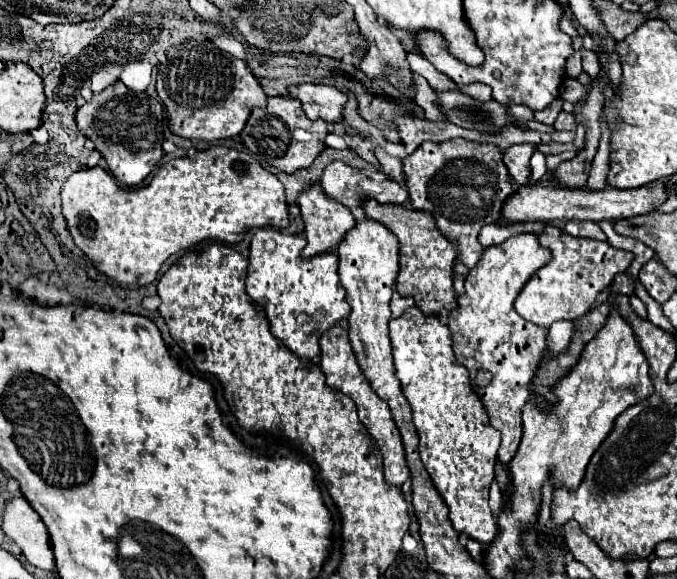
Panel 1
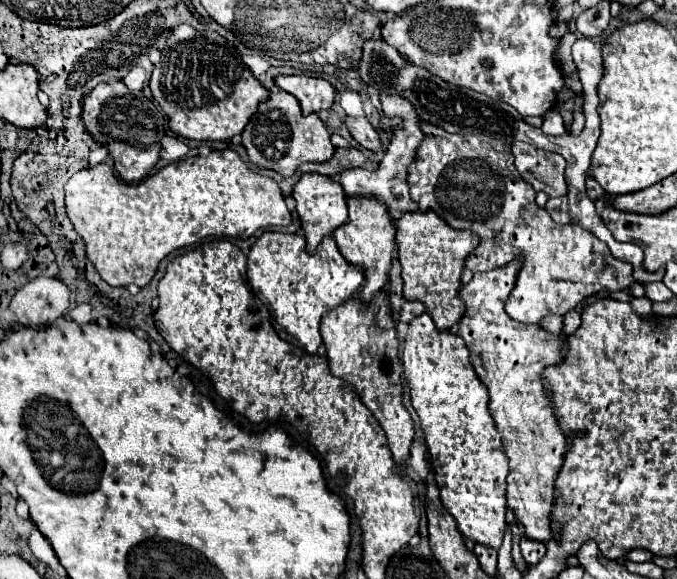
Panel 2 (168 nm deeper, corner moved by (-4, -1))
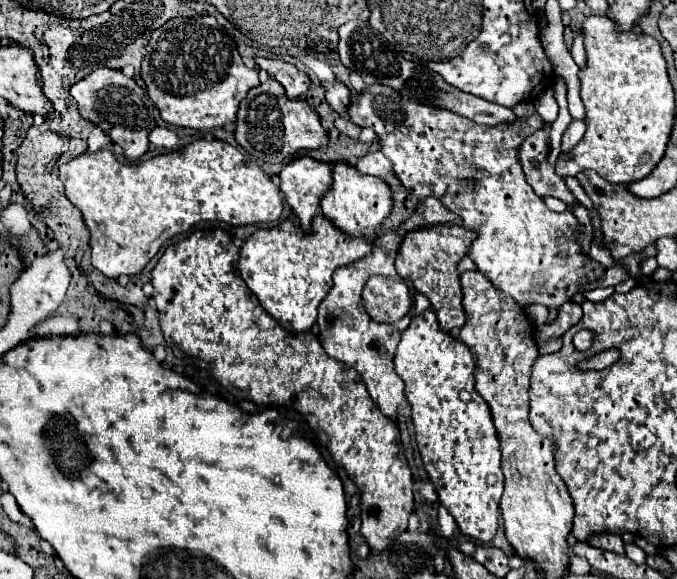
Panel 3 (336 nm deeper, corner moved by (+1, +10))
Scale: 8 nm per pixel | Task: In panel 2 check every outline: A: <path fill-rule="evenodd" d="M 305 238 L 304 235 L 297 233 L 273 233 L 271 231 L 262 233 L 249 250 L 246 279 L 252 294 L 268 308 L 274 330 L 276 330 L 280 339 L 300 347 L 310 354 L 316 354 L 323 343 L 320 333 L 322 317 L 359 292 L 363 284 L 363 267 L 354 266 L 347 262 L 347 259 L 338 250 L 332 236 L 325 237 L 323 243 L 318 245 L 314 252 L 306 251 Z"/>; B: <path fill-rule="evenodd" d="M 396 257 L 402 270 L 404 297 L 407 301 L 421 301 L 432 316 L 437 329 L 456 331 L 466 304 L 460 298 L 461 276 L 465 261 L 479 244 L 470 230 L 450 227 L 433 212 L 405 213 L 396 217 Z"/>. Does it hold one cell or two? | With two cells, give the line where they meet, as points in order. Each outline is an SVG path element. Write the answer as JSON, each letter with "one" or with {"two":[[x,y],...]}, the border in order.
{"A":"one","B":"one"}

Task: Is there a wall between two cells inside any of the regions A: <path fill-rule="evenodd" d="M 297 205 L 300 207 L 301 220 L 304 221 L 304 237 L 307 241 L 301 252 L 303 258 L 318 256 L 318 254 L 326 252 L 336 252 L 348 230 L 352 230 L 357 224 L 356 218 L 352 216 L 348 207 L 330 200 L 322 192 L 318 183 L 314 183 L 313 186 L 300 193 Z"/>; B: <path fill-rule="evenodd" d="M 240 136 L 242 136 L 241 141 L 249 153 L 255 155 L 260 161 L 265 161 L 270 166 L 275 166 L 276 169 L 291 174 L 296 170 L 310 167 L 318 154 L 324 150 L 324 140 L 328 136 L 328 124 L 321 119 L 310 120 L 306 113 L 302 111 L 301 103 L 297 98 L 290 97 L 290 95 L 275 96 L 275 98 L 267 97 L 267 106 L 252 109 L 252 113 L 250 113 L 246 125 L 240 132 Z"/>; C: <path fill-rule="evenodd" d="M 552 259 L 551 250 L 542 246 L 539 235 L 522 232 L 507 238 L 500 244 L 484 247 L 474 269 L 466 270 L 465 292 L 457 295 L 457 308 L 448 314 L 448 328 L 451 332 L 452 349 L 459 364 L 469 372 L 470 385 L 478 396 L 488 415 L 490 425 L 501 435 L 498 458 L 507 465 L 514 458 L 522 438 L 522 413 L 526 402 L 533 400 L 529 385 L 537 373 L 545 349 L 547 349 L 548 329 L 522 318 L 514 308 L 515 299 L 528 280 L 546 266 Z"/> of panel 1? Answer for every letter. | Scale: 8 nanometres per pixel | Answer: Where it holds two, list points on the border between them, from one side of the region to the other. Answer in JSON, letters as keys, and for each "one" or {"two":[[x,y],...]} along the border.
{"A":"one","B":"one","C":"one"}

